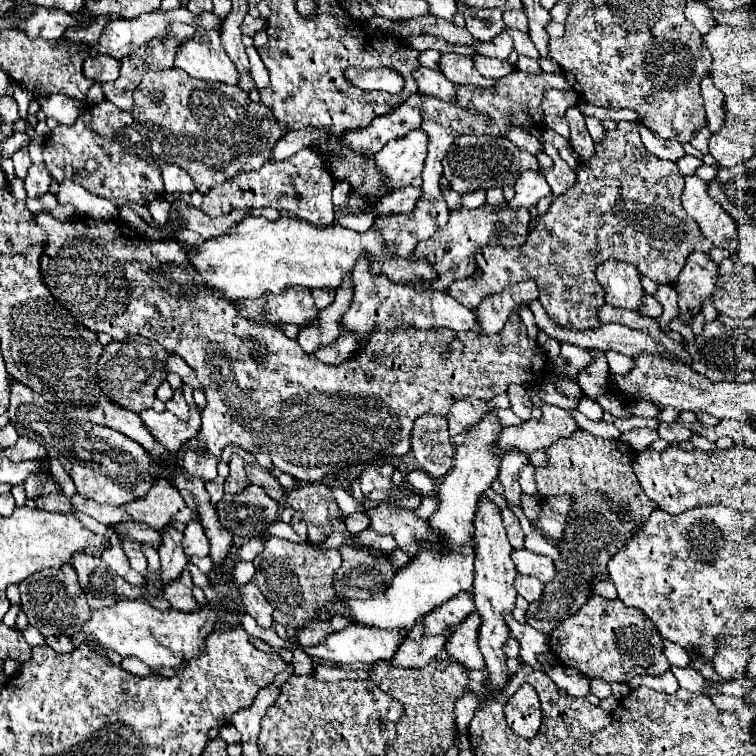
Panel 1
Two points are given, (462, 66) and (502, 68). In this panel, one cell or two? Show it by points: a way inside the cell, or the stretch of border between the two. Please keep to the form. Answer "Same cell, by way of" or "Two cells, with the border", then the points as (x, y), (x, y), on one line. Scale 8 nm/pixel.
Two cells, with the border (472, 58), (472, 61), (476, 66), (477, 72), (480, 73), (482, 77), (487, 77), (493, 80)

